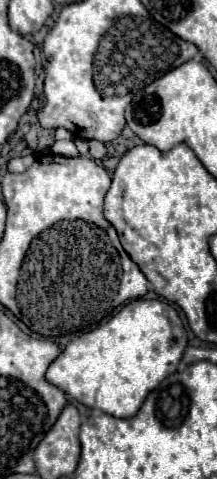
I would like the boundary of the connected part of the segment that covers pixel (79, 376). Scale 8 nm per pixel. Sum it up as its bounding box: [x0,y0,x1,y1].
[46,299,186,419]

